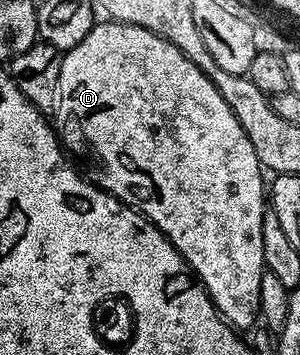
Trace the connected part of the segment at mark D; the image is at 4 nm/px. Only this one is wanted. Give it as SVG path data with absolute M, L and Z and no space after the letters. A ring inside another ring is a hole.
M103 20L104 22L97 21L93 25L89 34L76 45L72 50L63 51L60 59L60 75L58 76L58 97L56 100L56 109L54 111L54 129L59 137L61 146L69 155L77 154L80 158L85 158L88 162L93 162L96 167L93 168L92 174L95 185L99 187L103 193L113 194L120 202L126 203L132 210L137 210L141 216L150 219L160 231L163 232L167 238L174 244L174 248L178 253L188 261L188 266L192 270L193 275L198 279L204 291L208 293L209 298L212 299L213 304L216 306L216 311L220 313L220 317L228 323L229 326L235 328L237 331L244 332L247 326L249 328L257 325L260 318L260 289L262 288L262 276L266 273L264 269L264 257L262 256L262 220L264 219L264 211L266 209L266 177L265 171L262 169L258 156L254 152L254 144L250 144L250 136L246 136L246 132L242 128L242 124L238 124L238 116L234 116L234 112L230 112L230 104L226 104L226 100L222 100L222 92L218 92L216 85L212 80L203 74L199 68L192 63L183 52L180 51L174 44L170 44L162 36L158 36L154 32L150 32L141 26L134 24L126 24L125 22L117 22L115 20Z

